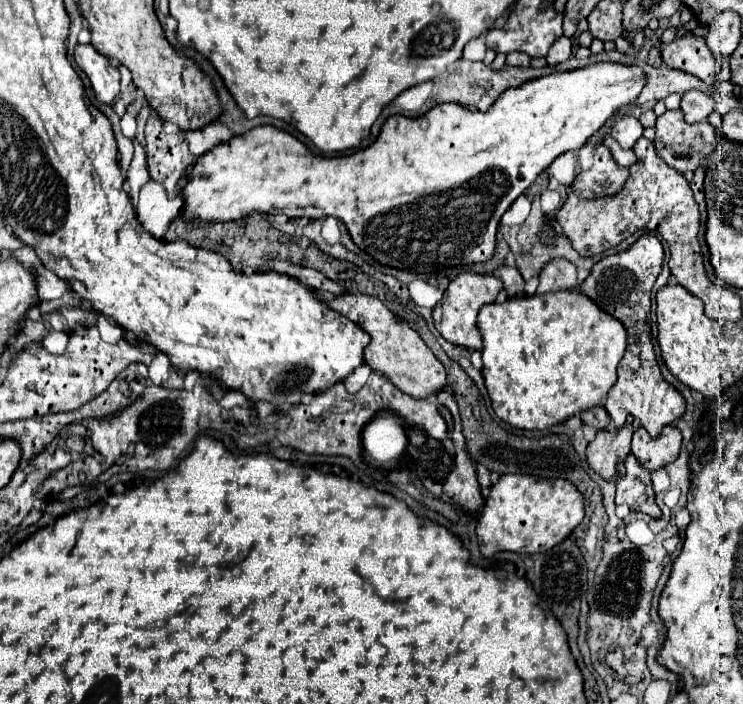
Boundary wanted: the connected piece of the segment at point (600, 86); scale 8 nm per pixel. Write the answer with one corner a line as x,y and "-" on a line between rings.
598,62
594,66
588,68
580,68
580,70
572,70
572,72
556,72
550,76
542,76
536,80
530,80
518,88
510,88
506,92
500,94
500,98
486,110
474,110
470,112
468,108
456,104
456,102
444,102
444,104
436,104
434,108
430,108
424,116
418,118
406,118
406,116
388,116
386,122
380,128
380,134
376,136
374,144
370,144
368,148
362,148
354,154
348,156
316,156
306,144
302,144
298,138
294,138
292,134
278,130
274,126
256,126
246,134
234,136
232,140
218,144
216,148
212,148
210,152
202,154
198,158
198,162
194,164
192,170
192,180
184,186
184,218
200,218
206,222
228,222
228,220
238,220
250,212
264,212
264,214
286,214
288,218
324,218
324,216
334,216
338,220
344,222
344,226
348,228
354,244
364,250
368,256
372,256
376,262
384,264
384,266
392,266
398,270
406,270
412,274
430,274
436,270
444,270
444,268
458,268
458,266
468,266
468,264
476,264
476,262
486,262
492,258
494,254
494,246
496,246
496,228
500,224
502,214
512,206
512,202
524,194
524,190
536,180
536,176
548,168
552,164
554,158
558,158
560,154
568,152
568,150
578,150
586,144
586,140
624,104
630,104
632,100
636,100
636,96
640,94
640,90
644,88
646,78
642,74
642,70
638,66
624,66
624,64
616,64
616,62

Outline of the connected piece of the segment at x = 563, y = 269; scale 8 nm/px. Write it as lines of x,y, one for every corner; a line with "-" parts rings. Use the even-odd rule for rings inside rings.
556,258
540,272
540,284
536,294
548,294
548,292
560,292
560,290
572,290
576,288
576,266
568,260

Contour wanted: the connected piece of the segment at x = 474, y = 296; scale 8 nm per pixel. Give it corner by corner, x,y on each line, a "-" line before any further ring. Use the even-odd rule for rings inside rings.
462,272
460,276
456,276
450,282
450,286
444,292
444,298
432,310
436,330
450,344
456,344
456,346
466,348
466,350
480,350
482,348
482,338
480,338
478,328
476,328
476,314
478,314
480,306
486,306
488,302
494,302
500,290
502,290
502,282
496,276

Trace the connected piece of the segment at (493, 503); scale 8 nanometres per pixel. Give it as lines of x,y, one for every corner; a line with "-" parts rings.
500,476
484,502
476,536
484,558
496,552
538,554
560,544
584,518
584,498
568,480
544,480
536,476

